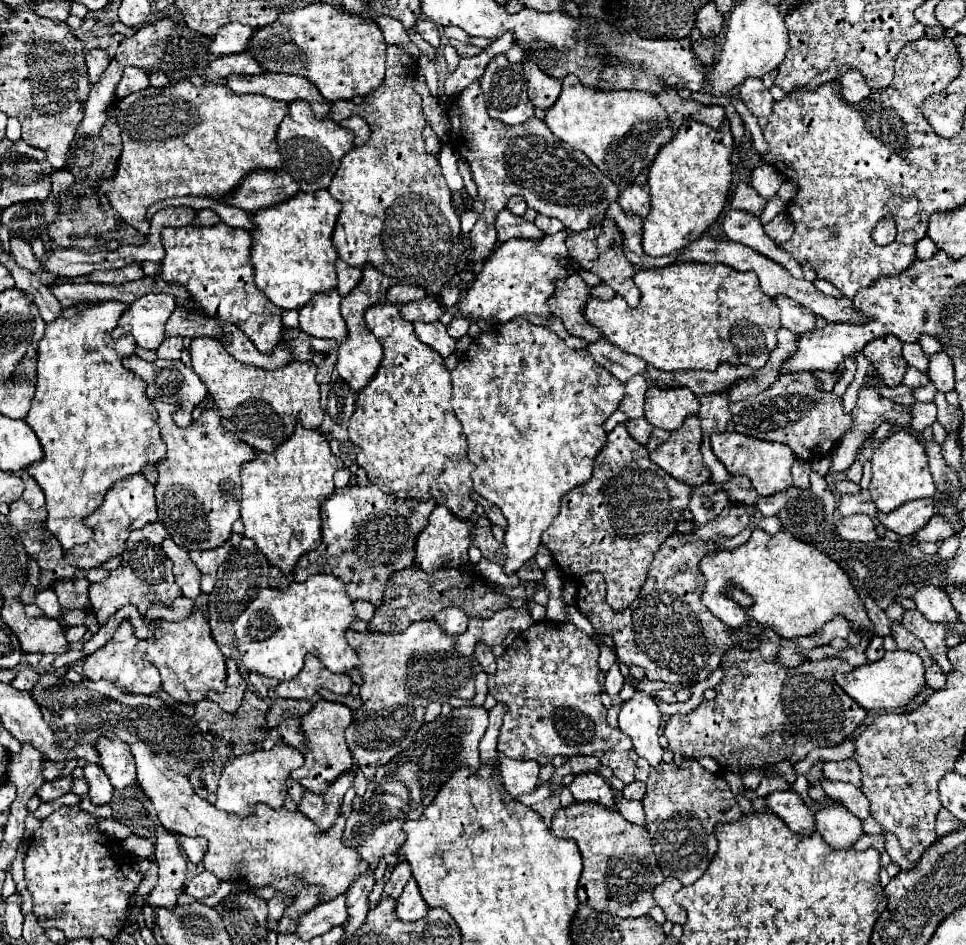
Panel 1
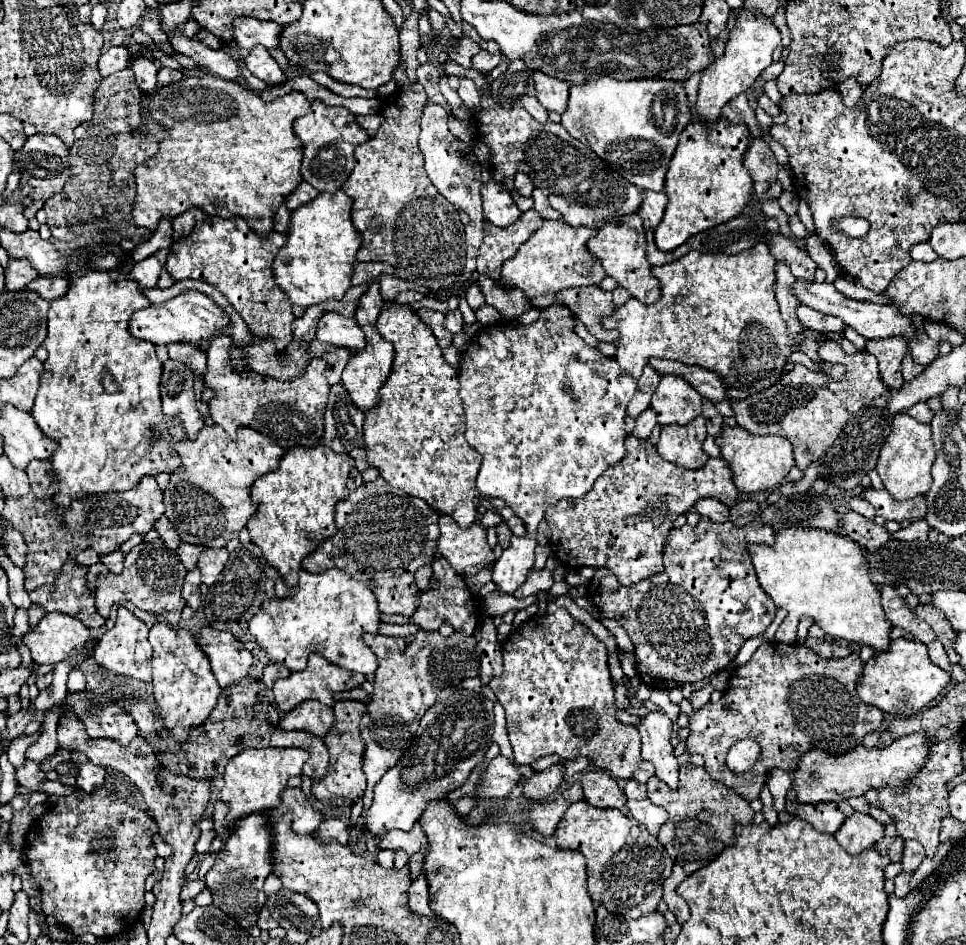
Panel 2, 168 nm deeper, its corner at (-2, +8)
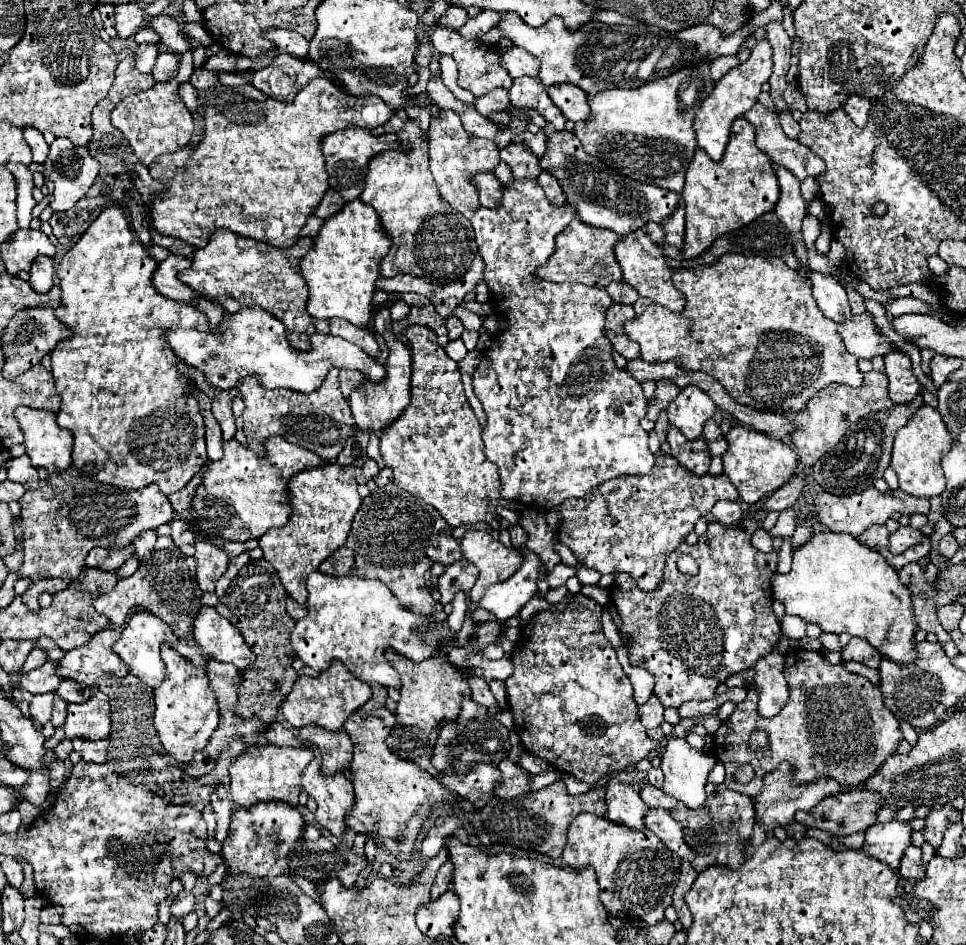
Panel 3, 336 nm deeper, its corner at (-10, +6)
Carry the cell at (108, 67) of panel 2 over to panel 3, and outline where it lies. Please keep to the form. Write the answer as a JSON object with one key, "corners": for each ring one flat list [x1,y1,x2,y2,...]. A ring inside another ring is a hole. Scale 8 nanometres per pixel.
{"corners":[[142,43,142,45,138,45,138,51,136,51,136,69,138,71,142,71,142,73,150,73,152,71,152,67,154,67,154,63,156,63,156,57,158,57,158,43]]}

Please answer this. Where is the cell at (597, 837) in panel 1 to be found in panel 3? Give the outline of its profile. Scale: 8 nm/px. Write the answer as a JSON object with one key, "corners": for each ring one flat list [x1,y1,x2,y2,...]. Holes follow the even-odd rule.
{"corners":[[580,813,570,825,562,859,572,869,594,867,602,891,600,901,610,915,620,919,640,919,648,925,660,923,664,919,664,909,672,905,678,867,682,863,682,859,666,849,650,829,634,831,592,813]]}

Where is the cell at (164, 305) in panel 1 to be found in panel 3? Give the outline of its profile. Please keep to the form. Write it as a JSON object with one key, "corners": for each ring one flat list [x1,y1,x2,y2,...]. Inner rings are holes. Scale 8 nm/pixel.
{"corners":[[260,307,244,309,234,315,224,315,218,333,212,331,200,333,196,329,174,329,168,331,166,339,180,359,204,371,210,383,218,389,232,389,238,381,242,381,242,377,258,375,260,383,268,389,284,387,308,395,310,391,316,391,322,385,332,367,360,371,372,383,380,383,386,377,384,365,370,359,360,347,342,337,316,333,310,337,312,345,310,351,294,349,288,343,288,333,284,323,280,323,276,317,268,315]]}

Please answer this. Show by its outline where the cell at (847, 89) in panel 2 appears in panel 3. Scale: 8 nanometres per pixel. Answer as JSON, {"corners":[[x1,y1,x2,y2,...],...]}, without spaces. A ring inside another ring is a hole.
{"corners":[[850,95,848,101,844,103,844,109,848,113,848,117,858,125,858,127,866,127,868,121,868,111,870,111,870,101,862,99,858,95]]}

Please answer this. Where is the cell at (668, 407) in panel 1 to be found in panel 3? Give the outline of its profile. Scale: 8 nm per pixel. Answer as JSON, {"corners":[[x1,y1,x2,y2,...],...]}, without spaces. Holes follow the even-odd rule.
{"corners":[[690,385,668,405,668,419,670,425,678,427,688,441,694,441,702,435,702,429,706,421,712,419,714,411,714,401,702,389]]}

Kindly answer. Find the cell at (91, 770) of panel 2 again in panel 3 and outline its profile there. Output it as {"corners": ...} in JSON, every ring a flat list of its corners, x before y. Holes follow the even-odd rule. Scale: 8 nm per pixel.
{"corners":[[74,739,74,751,78,751,82,755,84,761,90,763,106,763,106,751,108,751,108,739,100,739,100,741,90,741,90,739]]}

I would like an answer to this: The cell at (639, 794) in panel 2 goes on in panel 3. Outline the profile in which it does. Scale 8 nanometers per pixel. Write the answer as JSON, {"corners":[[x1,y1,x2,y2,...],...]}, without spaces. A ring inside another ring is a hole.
{"corners":[[644,785,644,787,640,789,640,797,642,797,642,801,644,801,648,807,652,807,652,809,666,809,666,811,672,813,674,807,676,807,676,801,674,801,674,799,666,797,662,789,656,789,656,787,652,787,652,785]]}

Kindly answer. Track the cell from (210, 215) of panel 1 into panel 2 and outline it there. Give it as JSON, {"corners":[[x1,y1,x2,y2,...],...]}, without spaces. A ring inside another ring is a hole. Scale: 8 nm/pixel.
{"corners":[[192,209,188,213,182,213,178,219,174,219,174,239,178,237,186,237,192,229,192,225,196,221,204,221,206,219,206,213,204,209]]}

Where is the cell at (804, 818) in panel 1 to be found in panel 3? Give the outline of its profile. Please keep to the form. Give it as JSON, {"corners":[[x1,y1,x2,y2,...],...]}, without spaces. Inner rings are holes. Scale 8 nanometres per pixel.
{"corners":[[840,791,838,795,828,795,826,799,822,799,822,803,812,807,810,811,798,811,796,821,806,827,822,829,834,835,852,835,860,829,864,831,870,825,874,825,878,821,876,813,880,807,882,807,882,799,878,799,874,791]]}

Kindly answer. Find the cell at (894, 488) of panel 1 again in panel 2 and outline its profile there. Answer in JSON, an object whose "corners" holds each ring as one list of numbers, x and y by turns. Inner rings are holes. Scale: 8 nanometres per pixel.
{"corners":[[898,413,892,419,892,431,880,451,876,471,884,483,884,489,894,499,912,499,916,495,926,495,932,485,932,465,934,465,934,443,930,439,930,425,918,423,906,413]]}

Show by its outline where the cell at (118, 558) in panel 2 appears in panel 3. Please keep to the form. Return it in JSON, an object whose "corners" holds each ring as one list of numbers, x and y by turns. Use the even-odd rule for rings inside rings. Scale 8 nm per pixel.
{"corners":[[144,531,138,539,134,539,134,555,138,555,140,559,144,555,148,555,152,549,154,549,154,543,156,543,156,531]]}

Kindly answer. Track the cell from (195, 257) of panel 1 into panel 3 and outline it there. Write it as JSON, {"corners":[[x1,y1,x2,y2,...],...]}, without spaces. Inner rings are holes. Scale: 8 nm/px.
{"corners":[[214,231,204,249,196,249,192,267,178,275,194,291,216,301,228,313,246,307,262,307,288,329,288,339,294,349,310,349,310,335,316,333,312,319,306,311,308,287,298,275,298,259,314,247,310,237,302,237,294,247,278,249,262,241,240,237,232,231]]}

